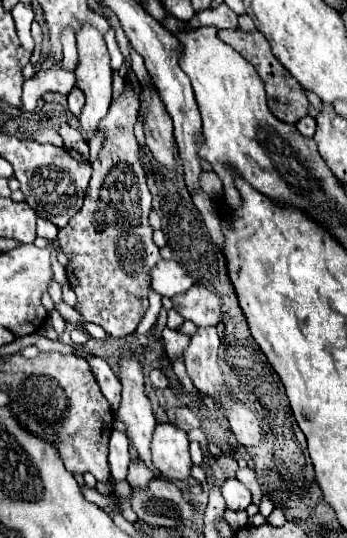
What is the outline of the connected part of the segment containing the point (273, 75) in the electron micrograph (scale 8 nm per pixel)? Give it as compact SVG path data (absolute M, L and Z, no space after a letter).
M234 28L234 30L218 30L218 38L222 42L230 44L236 52L240 52L250 64L254 64L256 72L260 74L260 78L266 84L270 112L278 120L284 120L288 124L296 124L300 118L308 116L310 102L306 98L304 88L298 84L298 80L294 80L294 76L290 76L290 72L286 72L286 68L282 68L282 64L278 64L278 58L270 52L270 44L266 44L266 38L262 38L262 34L258 30L252 30L252 32L242 32L240 28Z

